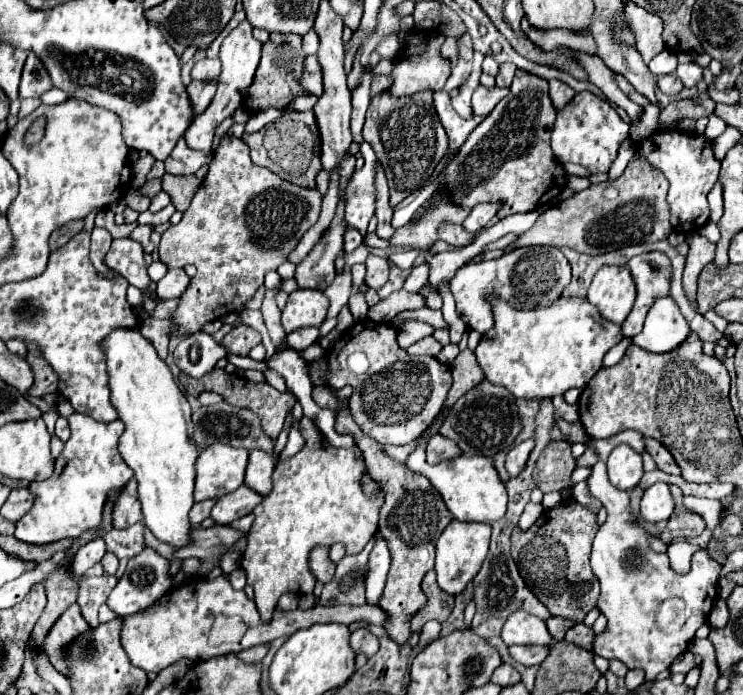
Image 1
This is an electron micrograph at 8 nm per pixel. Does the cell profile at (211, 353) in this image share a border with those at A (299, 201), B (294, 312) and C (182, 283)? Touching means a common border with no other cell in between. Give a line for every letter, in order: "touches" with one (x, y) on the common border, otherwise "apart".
A: touches (193, 332)
B: apart
C: apart

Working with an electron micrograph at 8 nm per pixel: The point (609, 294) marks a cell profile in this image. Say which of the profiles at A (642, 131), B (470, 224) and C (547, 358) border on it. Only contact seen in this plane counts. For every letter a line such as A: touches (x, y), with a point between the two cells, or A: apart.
A: apart
B: apart
C: touches (599, 313)

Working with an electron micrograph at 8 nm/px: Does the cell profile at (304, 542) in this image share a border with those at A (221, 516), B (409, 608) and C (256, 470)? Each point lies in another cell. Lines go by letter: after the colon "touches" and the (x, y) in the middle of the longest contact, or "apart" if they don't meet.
A: touches (257, 504)
B: touches (379, 514)
C: touches (271, 482)

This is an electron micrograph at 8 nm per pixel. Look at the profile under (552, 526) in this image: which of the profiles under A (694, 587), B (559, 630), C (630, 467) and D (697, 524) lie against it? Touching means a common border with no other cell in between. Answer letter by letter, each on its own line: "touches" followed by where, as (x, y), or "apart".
A: touches (592, 569)
B: touches (564, 617)
C: apart
D: apart

